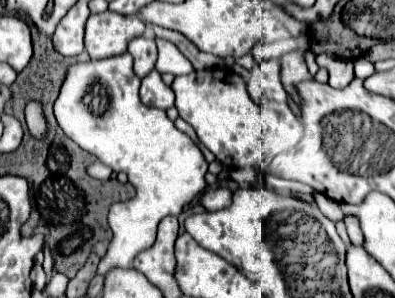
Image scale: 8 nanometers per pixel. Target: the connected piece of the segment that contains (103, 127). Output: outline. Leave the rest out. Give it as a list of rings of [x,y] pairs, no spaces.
[[[122,53],[116,57],[100,59],[100,61],[84,61],[74,63],[66,71],[66,79],[62,83],[60,95],[54,105],[54,115],[62,131],[84,151],[96,155],[104,165],[110,165],[114,171],[124,171],[128,181],[136,187],[136,197],[130,201],[114,203],[108,211],[108,225],[112,229],[112,241],[108,243],[106,255],[98,264],[96,273],[105,275],[114,267],[127,269],[133,265],[138,251],[148,249],[154,243],[154,233],[158,221],[166,215],[178,215],[184,205],[188,205],[194,197],[198,197],[206,189],[206,169],[208,163],[202,157],[200,149],[190,141],[190,137],[174,127],[174,123],[166,117],[166,111],[142,105],[138,97],[140,79],[132,69],[130,53]]]

